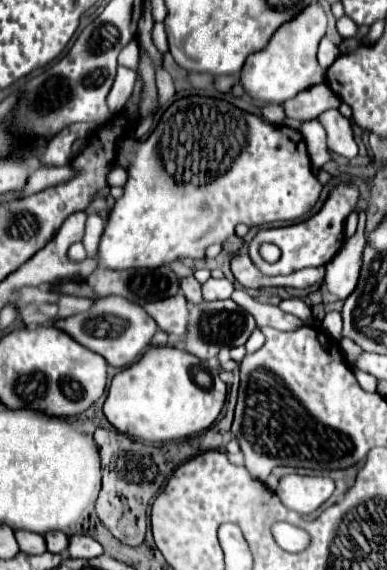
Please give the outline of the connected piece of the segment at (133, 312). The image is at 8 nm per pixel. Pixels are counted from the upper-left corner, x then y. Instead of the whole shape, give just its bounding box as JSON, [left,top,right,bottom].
[53,295,157,369]

